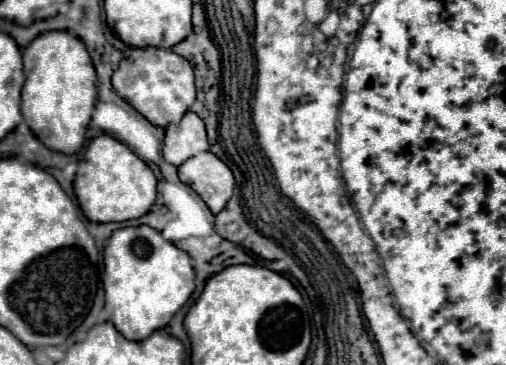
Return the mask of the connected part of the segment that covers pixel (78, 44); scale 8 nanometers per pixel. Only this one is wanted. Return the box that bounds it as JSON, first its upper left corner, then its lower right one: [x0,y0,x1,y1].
[21,31,97,153]

